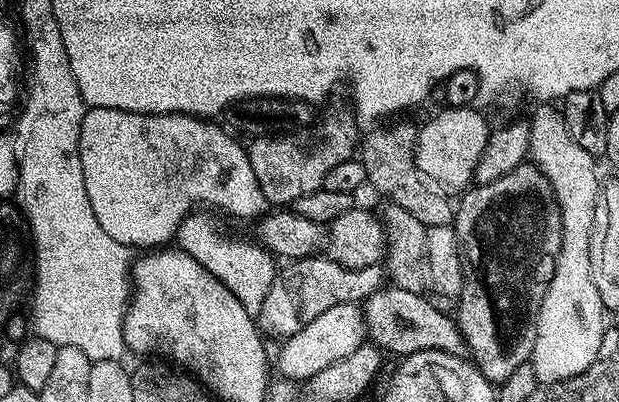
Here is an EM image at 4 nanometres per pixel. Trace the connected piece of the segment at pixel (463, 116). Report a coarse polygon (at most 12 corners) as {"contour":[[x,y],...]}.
{"contour":[[443,107],[417,129],[415,162],[455,199],[475,180],[492,126]]}

